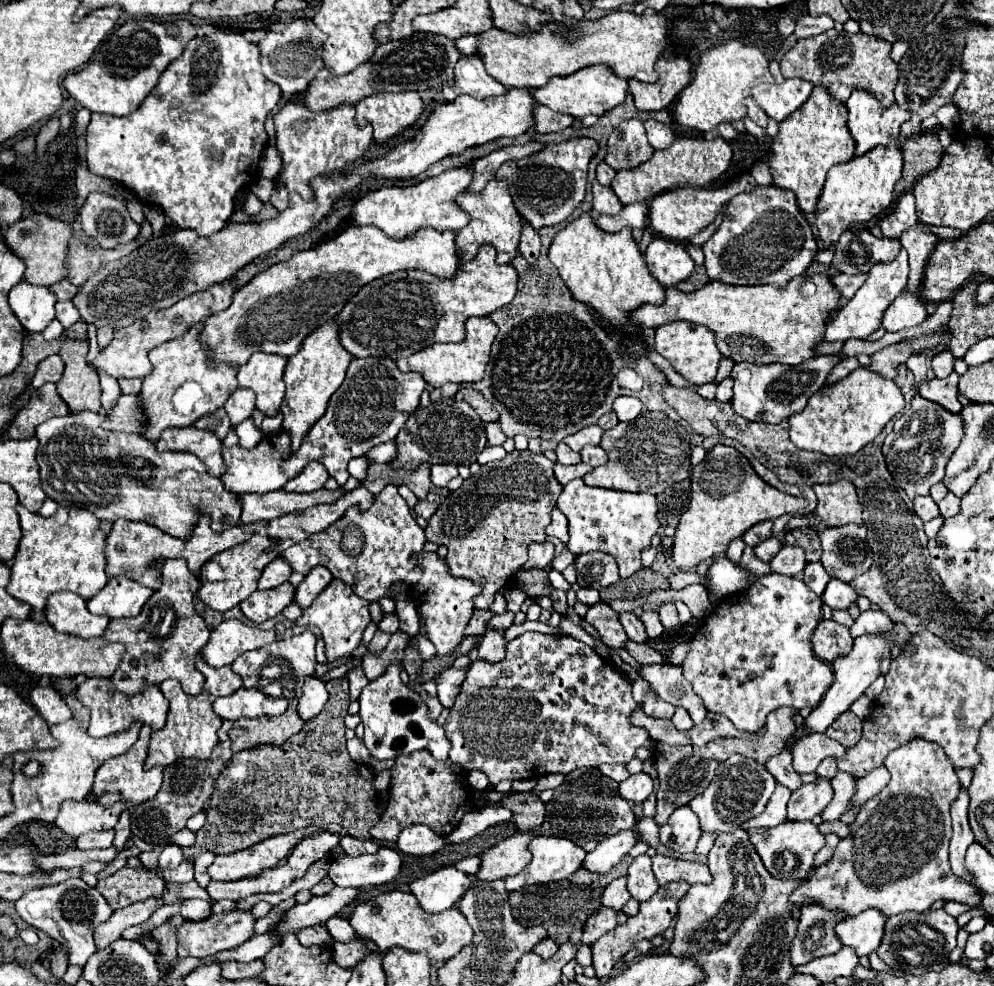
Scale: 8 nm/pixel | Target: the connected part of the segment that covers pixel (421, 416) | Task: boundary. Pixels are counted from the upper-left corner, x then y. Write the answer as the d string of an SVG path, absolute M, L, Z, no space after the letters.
M440 398L426 408L416 408L408 418L408 424L396 436L396 458L390 462L392 468L416 470L420 464L466 464L476 462L478 454L486 446L486 434L482 430L482 420L476 416L468 402L458 402L456 398Z

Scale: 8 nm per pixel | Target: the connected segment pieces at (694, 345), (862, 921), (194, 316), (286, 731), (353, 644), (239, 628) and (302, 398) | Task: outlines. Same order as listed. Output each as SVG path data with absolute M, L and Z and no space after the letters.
M692 322L662 324L662 326L656 328L654 348L690 384L704 384L704 382L712 382L716 378L716 370L718 370L718 362L720 362L722 354L716 348L714 332L704 328L704 326L698 326L698 324L692 324Z
M870 908L858 916L850 916L836 926L836 934L844 946L856 950L858 956L870 956L880 946L884 938L884 924L888 916L882 916L880 910Z
M230 280L220 282L220 284L212 284L208 290L204 292L196 292L186 296L184 300L176 302L170 308L158 310L158 312L150 312L146 318L136 320L132 326L128 328L120 328L118 334L114 336L114 340L98 354L98 358L90 364L96 372L106 372L112 378L146 378L152 372L152 364L148 360L148 352L172 338L180 338L184 336L184 332L188 328L192 328L194 324L202 322L206 316L212 316L216 312L222 312L224 308L230 306L232 302L232 294L236 292L236 288L232 286Z
M296 700L288 706L288 710L280 716L262 716L260 720L240 718L234 722L230 734L232 752L240 752L260 744L284 744L292 734L300 732L304 720L296 712Z
M332 580L330 586L312 602L312 606L308 606L306 610L302 610L302 616L296 620L296 624L314 624L314 626L320 628L320 632L324 636L324 642L326 642L328 664L332 664L336 660L344 660L344 658L352 656L352 652L360 646L364 628L370 622L368 604L370 602L358 598L352 592L352 588L346 586L344 582Z
M236 618L220 622L212 630L210 642L200 650L206 664L212 668L230 666L240 654L248 650L256 650L276 640L276 632L264 632L260 628L248 626Z
M334 320L320 326L310 336L306 336L306 340L300 346L300 352L296 356L288 358L288 364L284 370L286 398L284 398L280 410L284 414L282 430L292 440L292 446L290 446L292 452L296 452L296 448L300 448L300 444L304 440L304 432L308 432L308 428L312 428L312 424L316 424L316 420L320 420L320 416L324 416L328 400L336 392L336 388L340 388L340 384L344 382L350 362L352 362L352 356L340 346L338 326Z

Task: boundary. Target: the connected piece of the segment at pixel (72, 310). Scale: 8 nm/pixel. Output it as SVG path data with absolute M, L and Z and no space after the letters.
M66 300L66 302L56 304L56 318L62 322L64 328L70 328L74 322L80 320L80 314L78 314L76 306L72 304L72 300Z

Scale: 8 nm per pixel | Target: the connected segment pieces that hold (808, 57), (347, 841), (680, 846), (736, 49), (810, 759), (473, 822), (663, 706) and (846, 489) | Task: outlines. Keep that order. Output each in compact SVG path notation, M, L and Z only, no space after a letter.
M828 30L820 36L810 36L798 40L798 44L788 50L780 62L784 78L810 80L814 86L826 86L836 100L846 102L854 88L872 92L884 106L892 104L892 90L898 80L896 64L890 60L890 44L886 40L876 40L868 34L850 34L846 30Z
M342 836L340 838L340 846L346 854L350 856L360 856L360 854L374 854L378 852L378 844L374 840L358 840L352 836Z
M688 806L676 808L668 822L660 826L660 842L676 852L694 852L700 836L700 820Z
M728 40L726 44L710 48L702 54L692 82L678 96L674 118L678 124L696 128L700 132L708 132L720 122L742 120L748 110L744 100L760 82L774 82L774 76L768 70L768 58L754 46L744 46L738 40Z
M806 734L802 736L800 740L796 740L792 744L792 766L798 774L804 774L804 772L816 772L818 764L828 758L828 756L844 756L846 754L846 748L844 746L838 746L836 740L828 738L826 734Z
M486 804L482 808L474 808L474 810L470 810L470 812L464 814L462 822L452 830L450 836L446 836L446 842L464 842L464 840L470 840L472 836L480 834L488 826L498 824L498 822L506 822L506 820L512 820L512 812L508 812L502 806L494 808L494 806Z
M644 696L642 700L642 708L648 716L654 716L659 718L669 717L668 713L674 713L676 707L664 700L658 700L654 696Z
M838 480L832 484L816 484L816 496L820 500L820 516L794 516L788 522L788 530L802 526L834 528L846 524L862 524L862 506L858 502L854 484L850 480Z

